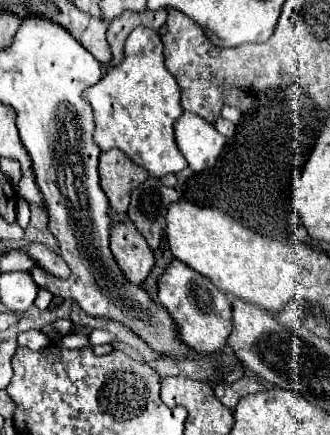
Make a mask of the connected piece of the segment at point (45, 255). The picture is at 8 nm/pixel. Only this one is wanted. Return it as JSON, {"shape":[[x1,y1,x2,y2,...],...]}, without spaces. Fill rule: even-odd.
{"shape":[[30,244,24,248,24,252,28,252,32,258,36,258,38,266,44,268,48,274,58,276,58,278,68,278,70,270,68,270,66,262,58,254,54,254,50,248,46,248,42,244]]}

